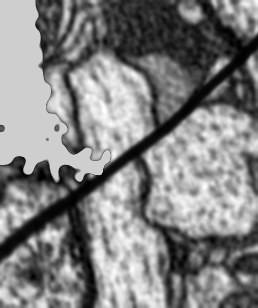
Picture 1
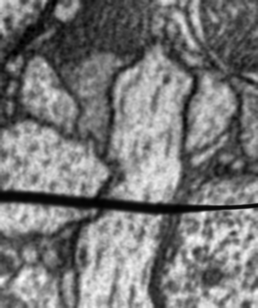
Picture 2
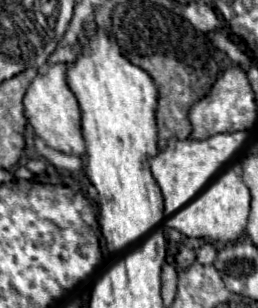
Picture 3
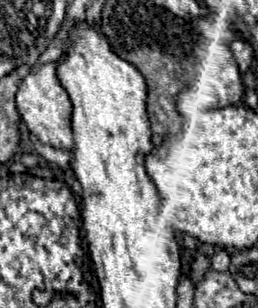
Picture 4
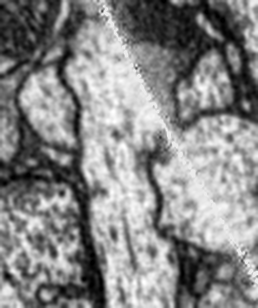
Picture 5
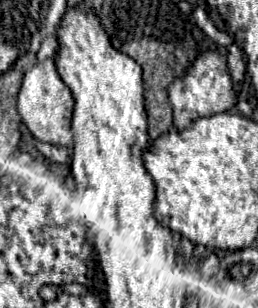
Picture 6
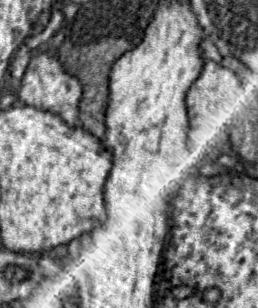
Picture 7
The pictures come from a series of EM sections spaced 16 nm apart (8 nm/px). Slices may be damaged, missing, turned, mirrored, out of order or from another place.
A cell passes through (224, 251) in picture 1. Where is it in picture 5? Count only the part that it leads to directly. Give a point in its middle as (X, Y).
(226, 273)

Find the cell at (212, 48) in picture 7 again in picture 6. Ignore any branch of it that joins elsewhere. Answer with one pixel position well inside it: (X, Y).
(53, 45)

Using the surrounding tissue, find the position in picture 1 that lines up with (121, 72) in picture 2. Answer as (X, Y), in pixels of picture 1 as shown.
(139, 70)

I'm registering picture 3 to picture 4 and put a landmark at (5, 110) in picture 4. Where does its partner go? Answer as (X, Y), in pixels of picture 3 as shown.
(11, 113)

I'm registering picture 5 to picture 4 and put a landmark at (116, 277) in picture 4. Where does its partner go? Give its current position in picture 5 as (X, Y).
(117, 271)

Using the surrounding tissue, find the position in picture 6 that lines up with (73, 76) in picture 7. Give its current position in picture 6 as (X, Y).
(178, 79)

